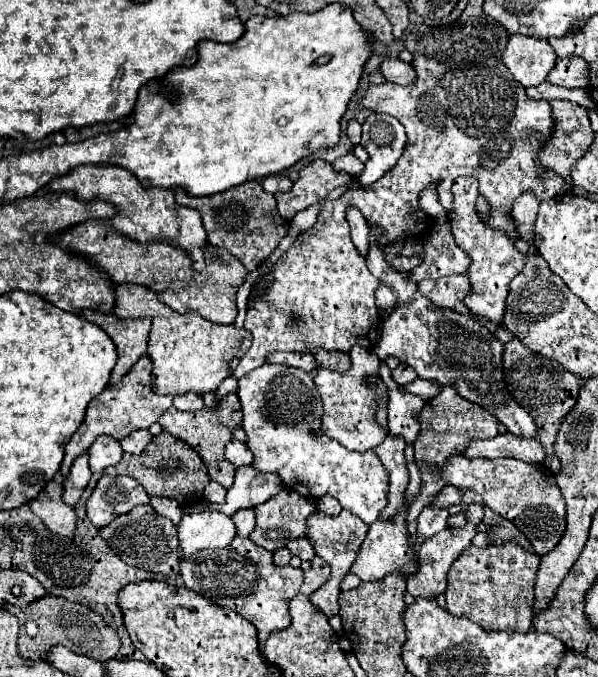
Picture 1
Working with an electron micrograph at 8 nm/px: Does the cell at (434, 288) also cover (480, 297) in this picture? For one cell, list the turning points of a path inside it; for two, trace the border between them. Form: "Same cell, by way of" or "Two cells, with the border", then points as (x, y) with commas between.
Two cells, with the border (467, 272), (471, 280), (471, 294), (465, 297), (465, 305), (475, 315), (500, 324)

